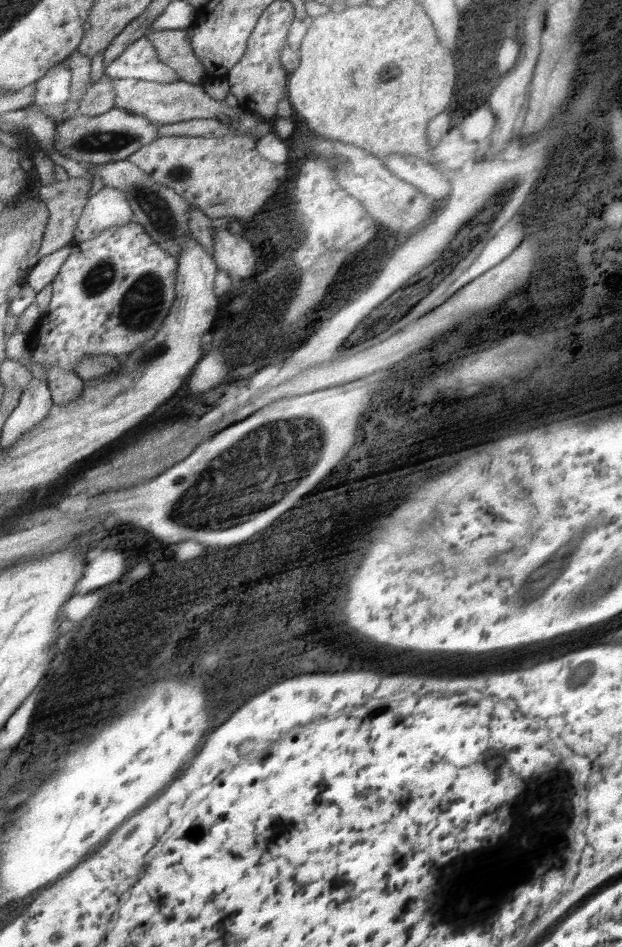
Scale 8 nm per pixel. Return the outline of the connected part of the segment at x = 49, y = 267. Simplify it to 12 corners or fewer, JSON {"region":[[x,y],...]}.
{"region":[[77,244],[53,252],[33,268],[25,284],[39,294],[53,284]]}

